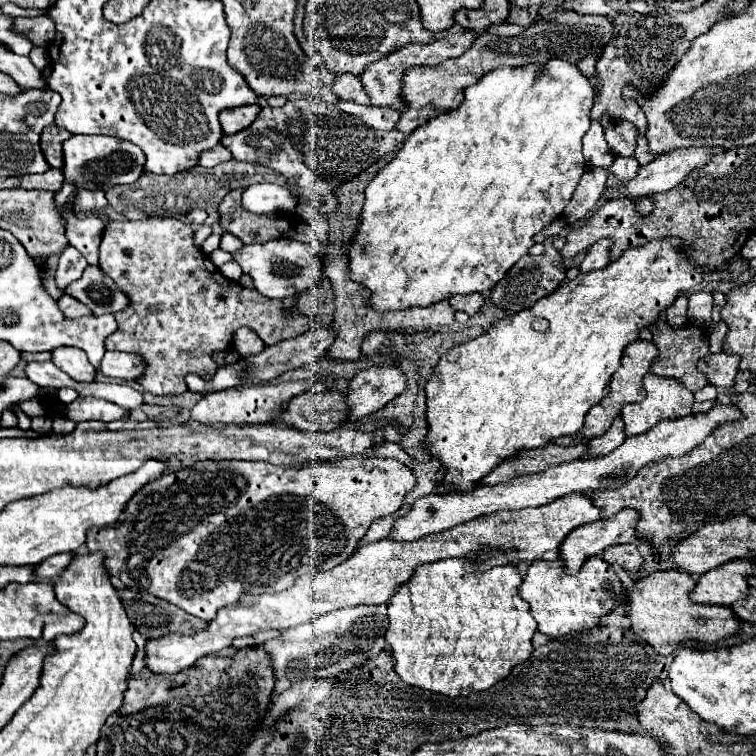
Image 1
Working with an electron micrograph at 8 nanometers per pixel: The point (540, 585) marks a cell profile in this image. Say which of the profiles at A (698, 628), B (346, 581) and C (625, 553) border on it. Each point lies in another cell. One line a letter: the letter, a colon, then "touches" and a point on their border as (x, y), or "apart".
A: touches (625, 599)
B: touches (543, 560)
C: touches (605, 560)

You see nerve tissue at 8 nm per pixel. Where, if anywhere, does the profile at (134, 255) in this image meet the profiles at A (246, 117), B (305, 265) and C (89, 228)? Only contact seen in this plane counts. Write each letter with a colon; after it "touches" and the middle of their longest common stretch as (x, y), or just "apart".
A: apart
B: touches (274, 298)
C: touches (100, 243)

